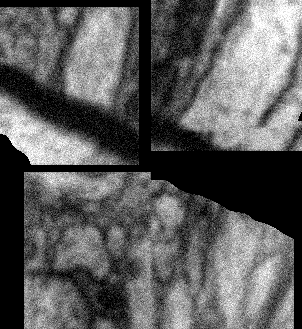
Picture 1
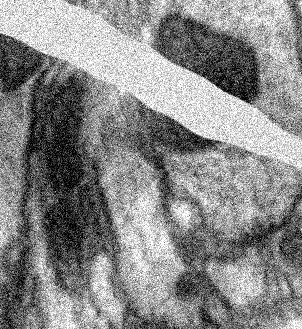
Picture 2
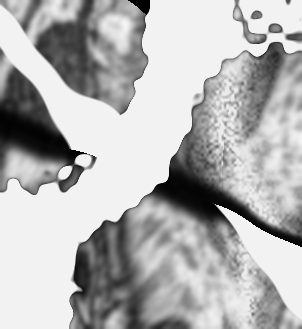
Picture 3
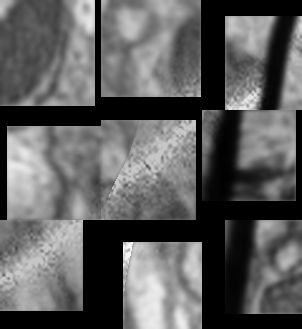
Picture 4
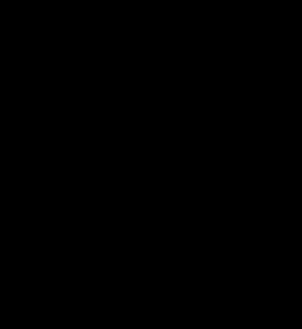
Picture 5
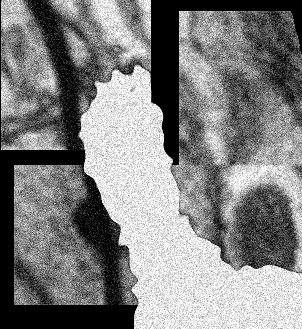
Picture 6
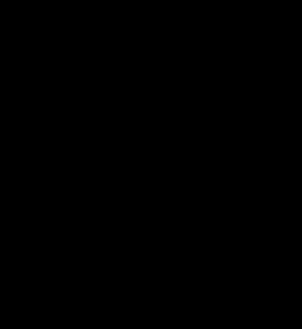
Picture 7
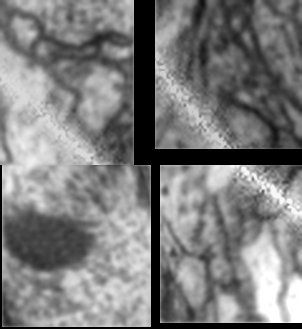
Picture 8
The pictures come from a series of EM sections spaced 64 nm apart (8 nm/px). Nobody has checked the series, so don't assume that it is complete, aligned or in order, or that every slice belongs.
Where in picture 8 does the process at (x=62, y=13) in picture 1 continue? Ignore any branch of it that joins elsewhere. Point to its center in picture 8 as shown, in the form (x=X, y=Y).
(x=26, y=31)

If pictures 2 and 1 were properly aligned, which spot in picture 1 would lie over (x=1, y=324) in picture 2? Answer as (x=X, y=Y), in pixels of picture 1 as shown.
(x=280, y=313)

